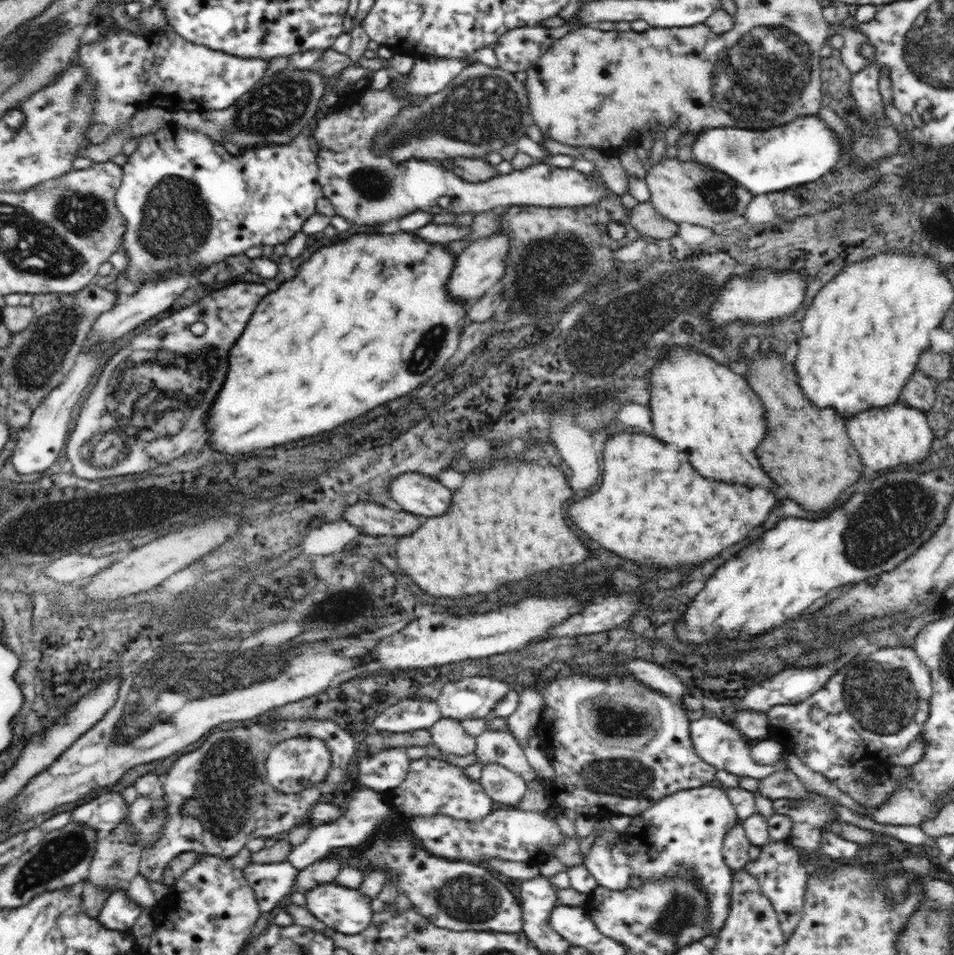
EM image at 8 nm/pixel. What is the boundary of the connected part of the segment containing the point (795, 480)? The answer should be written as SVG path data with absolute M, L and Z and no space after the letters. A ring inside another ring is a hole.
M774 348L767 353L758 350L747 368L746 380L760 396L768 420L768 436L760 446L762 454L758 458L786 494L795 494L788 496L790 500L806 510L824 510L840 498L828 494L840 494L862 476L862 462L848 440L844 420L836 412L816 410L804 398L796 382L795 366L784 367L783 358Z

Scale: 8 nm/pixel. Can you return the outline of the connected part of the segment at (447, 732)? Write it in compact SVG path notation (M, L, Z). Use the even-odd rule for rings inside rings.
M441 718L429 728L432 743L442 754L466 756L476 750L475 737L468 734L461 721Z

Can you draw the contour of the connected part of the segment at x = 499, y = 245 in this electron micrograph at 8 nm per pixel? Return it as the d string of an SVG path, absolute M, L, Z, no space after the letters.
M497 231L490 236L470 242L453 262L452 276L448 278L447 293L456 300L474 303L486 294L486 290L499 282L506 274L505 260L509 255L509 238Z

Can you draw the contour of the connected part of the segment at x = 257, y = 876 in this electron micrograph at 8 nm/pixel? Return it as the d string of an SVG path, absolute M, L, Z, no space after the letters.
M288 861L245 864L242 867L248 884L254 889L260 914L274 913L294 892L297 868Z

